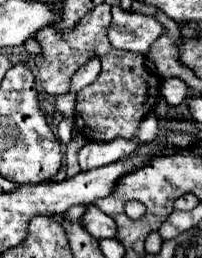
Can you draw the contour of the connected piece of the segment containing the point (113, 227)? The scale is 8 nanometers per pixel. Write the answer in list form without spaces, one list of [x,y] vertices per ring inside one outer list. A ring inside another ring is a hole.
[[[89,205],[87,213],[81,217],[81,223],[97,239],[115,239],[117,237],[117,223],[109,215],[101,213],[95,205]]]

